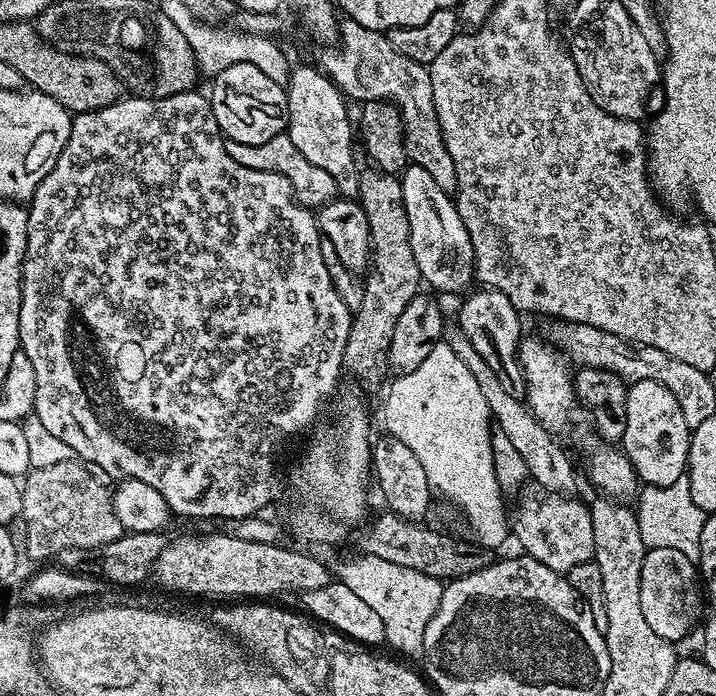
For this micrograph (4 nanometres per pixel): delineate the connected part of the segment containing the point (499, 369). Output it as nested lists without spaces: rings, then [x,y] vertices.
[[[479,289],[480,292],[468,297],[460,308],[458,322],[463,334],[466,336],[474,353],[484,364],[486,364],[498,382],[502,385],[502,390],[512,398],[524,400],[525,378],[521,372],[518,349],[522,339],[522,320],[510,298],[501,291],[492,289]]]

